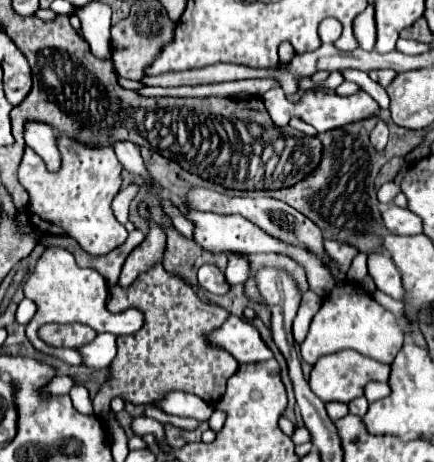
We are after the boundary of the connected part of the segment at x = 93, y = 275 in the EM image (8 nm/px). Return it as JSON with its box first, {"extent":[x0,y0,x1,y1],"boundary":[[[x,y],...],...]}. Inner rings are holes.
{"extent":[23,247,143,365],"boundary":[[[49,247],[35,263],[33,271],[29,273],[27,281],[23,283],[23,293],[27,299],[37,303],[35,317],[27,323],[27,339],[31,345],[51,357],[57,357],[69,365],[79,365],[81,355],[75,349],[57,349],[47,343],[43,343],[37,337],[37,329],[47,323],[85,323],[97,333],[113,333],[113,335],[131,335],[137,333],[143,327],[143,313],[139,309],[127,309],[123,313],[109,313],[105,309],[107,301],[107,283],[97,269],[91,267],[79,267],[73,259],[73,255],[67,249],[61,247]]]}

